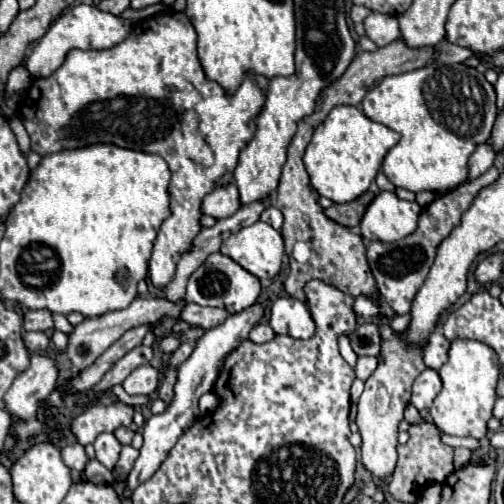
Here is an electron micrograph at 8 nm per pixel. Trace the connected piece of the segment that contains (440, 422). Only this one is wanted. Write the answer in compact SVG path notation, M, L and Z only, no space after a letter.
M454 340L448 352L448 362L438 370L442 378L442 392L434 398L430 406L432 422L440 432L450 436L472 436L484 438L488 434L488 420L492 418L492 408L496 402L496 382L500 376L496 352L472 340Z

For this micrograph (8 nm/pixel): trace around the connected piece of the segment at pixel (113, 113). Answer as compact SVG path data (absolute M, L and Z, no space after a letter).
M164 12L134 24L128 38L106 50L72 50L66 62L48 78L32 82L22 106L22 124L32 140L32 150L42 154L60 152L64 148L80 148L96 142L112 142L122 148L160 154L170 170L170 210L172 216L162 224L150 258L150 282L164 290L176 274L176 266L202 230L202 198L218 186L234 180L240 150L254 138L258 116L264 108L270 78L248 74L244 82L226 96L226 90L204 76L197 54L197 33L184 12Z

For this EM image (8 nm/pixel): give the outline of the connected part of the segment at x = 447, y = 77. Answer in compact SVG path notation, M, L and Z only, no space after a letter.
M430 64L420 70L384 78L364 96L362 112L370 120L382 122L384 126L400 134L398 144L392 146L384 158L386 178L398 188L408 188L412 192L432 190L442 194L456 188L468 178L468 158L480 142L486 142L490 138L496 120L496 94L494 86L488 84L484 74L480 74L476 68L470 68L466 64Z

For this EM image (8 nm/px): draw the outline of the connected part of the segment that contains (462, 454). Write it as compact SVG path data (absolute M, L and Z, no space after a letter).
M455 448L454 449L454 467L455 470L466 466L471 459L471 452L467 448Z

